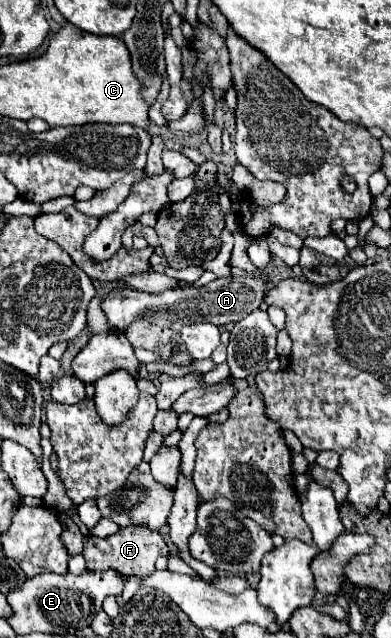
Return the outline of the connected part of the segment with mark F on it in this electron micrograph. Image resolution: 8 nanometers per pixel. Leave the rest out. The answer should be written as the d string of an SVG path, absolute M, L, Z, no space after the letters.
M126 526L120 528L116 534L108 536L108 538L98 538L98 536L86 536L84 538L84 558L86 558L86 566L88 570L110 570L116 568L118 572L130 576L130 574L138 574L138 576L148 576L152 574L154 562L158 556L166 556L168 554L168 546L162 540L160 532L154 532L150 528L142 528L142 526Z

